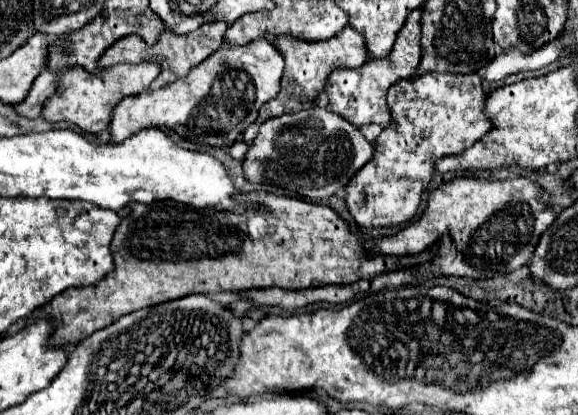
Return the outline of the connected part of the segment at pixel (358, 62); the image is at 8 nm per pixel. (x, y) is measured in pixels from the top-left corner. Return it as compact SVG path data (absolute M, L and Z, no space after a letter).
M347 25L339 35L327 39L327 41L303 41L303 39L291 39L291 35L279 35L275 37L273 45L281 51L283 59L285 59L285 71L283 71L283 85L281 85L281 93L265 103L259 109L259 117L255 121L253 127L247 127L247 131L243 133L243 141L245 143L253 143L255 135L257 135L257 125L261 125L263 121L283 115L283 113L295 113L305 109L305 103L313 103L315 97L319 95L319 91L323 91L323 87L327 85L327 77L331 75L333 69L337 67L361 67L369 57L367 57L367 47L365 47L365 39L363 35L359 35L359 31L355 31L351 25Z

